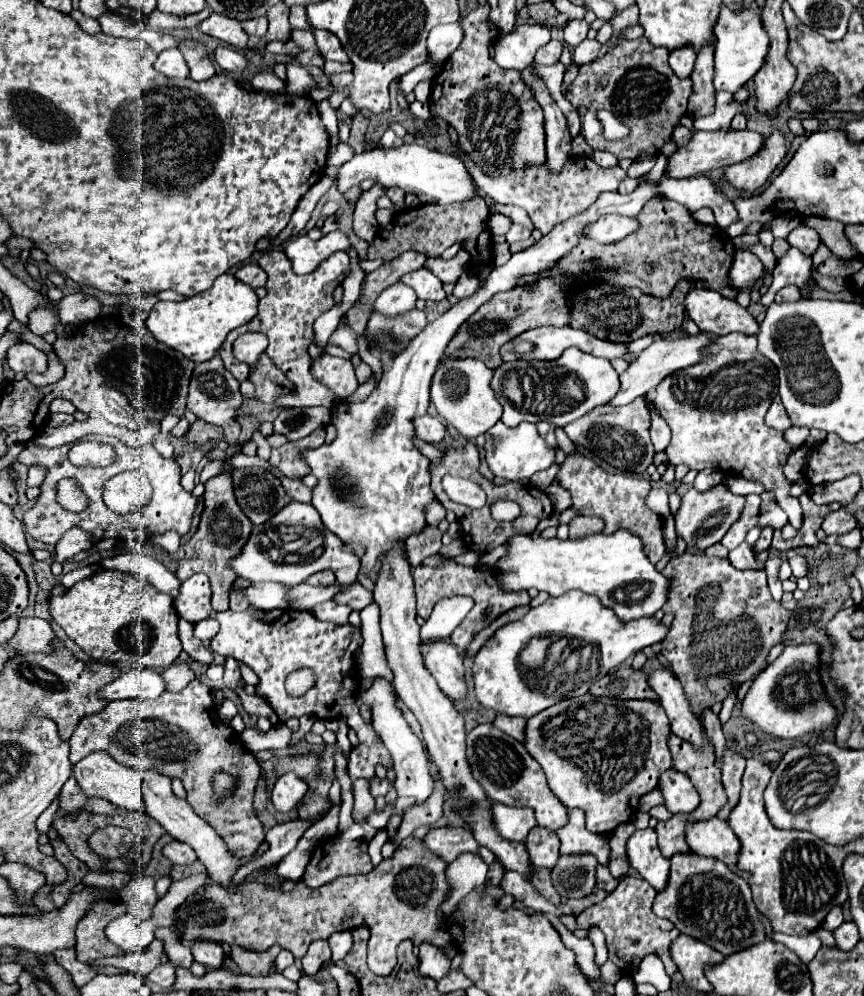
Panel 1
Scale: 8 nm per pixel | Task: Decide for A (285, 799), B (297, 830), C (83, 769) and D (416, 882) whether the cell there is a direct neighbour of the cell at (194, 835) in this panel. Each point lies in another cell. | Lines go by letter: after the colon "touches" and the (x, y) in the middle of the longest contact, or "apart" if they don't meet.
A: apart
B: touches (233, 875)
C: touches (141, 793)
D: touches (222, 885)

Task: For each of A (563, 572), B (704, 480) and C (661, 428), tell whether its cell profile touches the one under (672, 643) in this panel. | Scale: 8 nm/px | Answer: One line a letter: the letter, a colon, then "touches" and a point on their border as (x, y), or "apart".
A: touches (668, 590)
B: apart
C: apart

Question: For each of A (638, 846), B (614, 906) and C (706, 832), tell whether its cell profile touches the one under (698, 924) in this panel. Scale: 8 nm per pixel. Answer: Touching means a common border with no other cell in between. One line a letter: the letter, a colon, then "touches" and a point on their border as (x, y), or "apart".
A: touches (667, 877)
B: touches (663, 917)
C: touches (710, 858)

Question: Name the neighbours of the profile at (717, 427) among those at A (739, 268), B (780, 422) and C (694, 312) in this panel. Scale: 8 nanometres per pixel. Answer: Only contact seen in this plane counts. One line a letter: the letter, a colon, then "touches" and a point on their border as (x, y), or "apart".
A: apart
B: touches (766, 422)
C: touches (737, 332)

